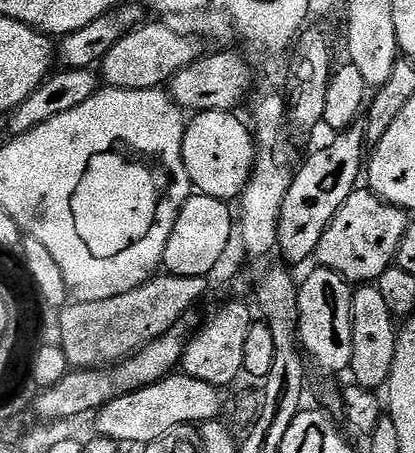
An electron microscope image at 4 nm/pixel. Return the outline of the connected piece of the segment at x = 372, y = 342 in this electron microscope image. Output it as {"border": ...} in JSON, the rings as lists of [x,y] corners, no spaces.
{"border":[[[363,284],[352,293],[351,327],[353,328],[353,356],[349,374],[355,377],[352,378],[354,385],[366,390],[382,391],[387,385],[389,372],[393,368],[397,318],[391,313],[378,285]]]}

